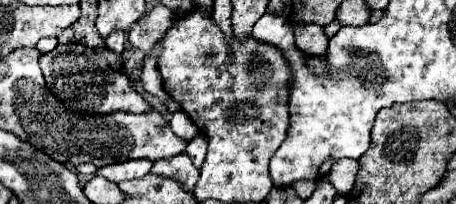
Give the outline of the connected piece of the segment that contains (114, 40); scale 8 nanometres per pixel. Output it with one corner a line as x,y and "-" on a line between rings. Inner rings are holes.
113,31
107,39
105,39
105,47
117,55
123,53
123,43
125,43
125,31

